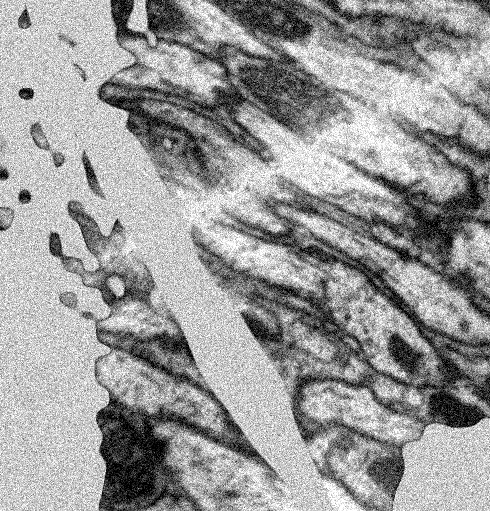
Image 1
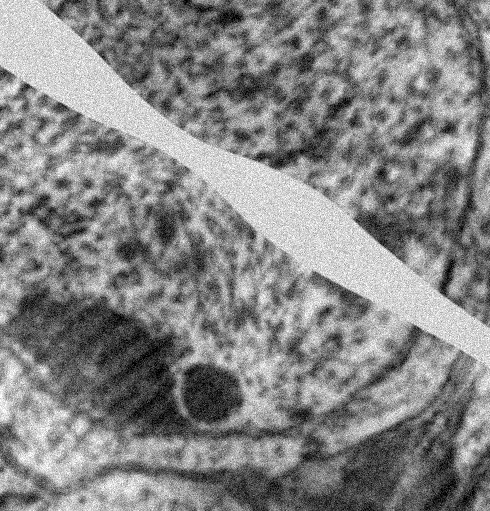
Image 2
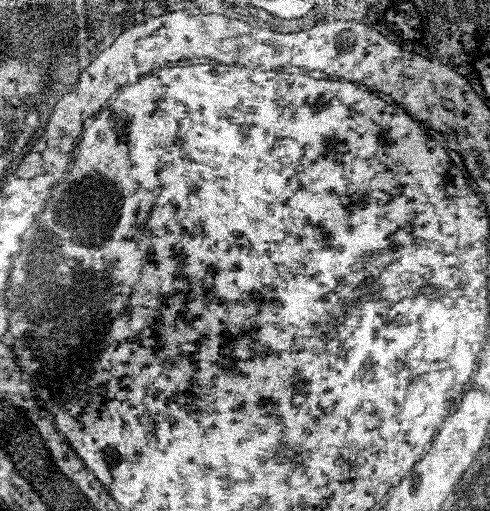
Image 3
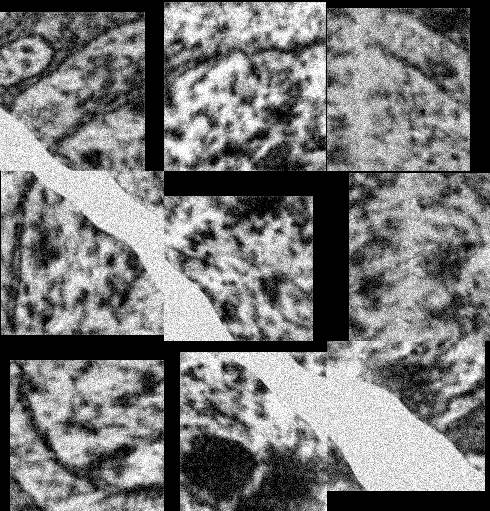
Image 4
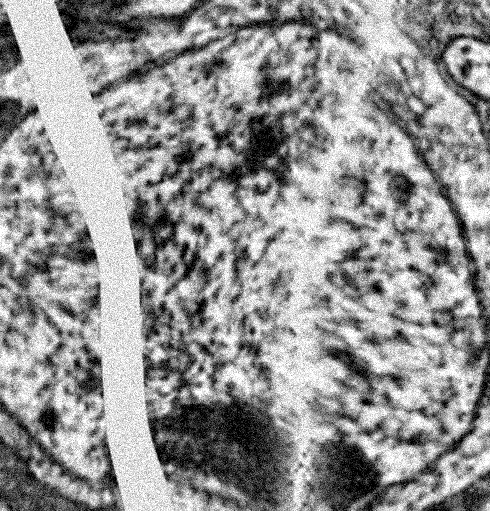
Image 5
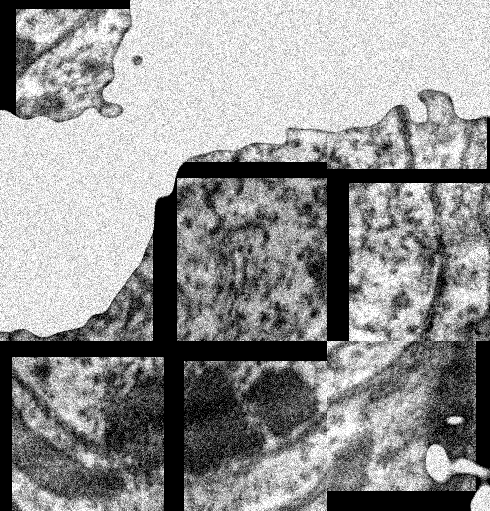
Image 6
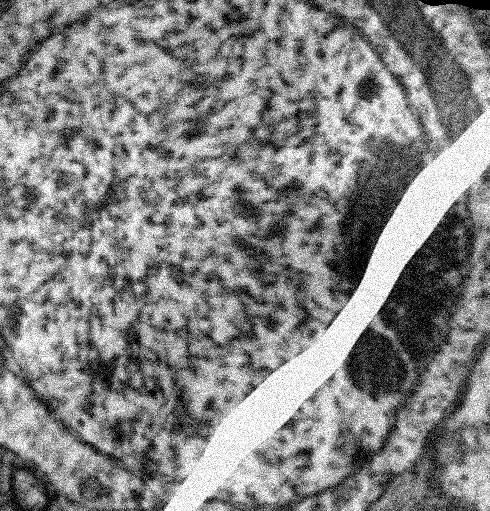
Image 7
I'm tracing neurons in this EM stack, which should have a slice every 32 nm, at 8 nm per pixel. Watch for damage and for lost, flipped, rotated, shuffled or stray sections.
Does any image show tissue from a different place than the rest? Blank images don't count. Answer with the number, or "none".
1

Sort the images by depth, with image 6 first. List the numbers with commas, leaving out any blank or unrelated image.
6, 5, 4, 3, 7, 2

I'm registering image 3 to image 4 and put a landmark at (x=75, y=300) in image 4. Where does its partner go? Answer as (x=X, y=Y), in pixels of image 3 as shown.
(x=280, y=128)

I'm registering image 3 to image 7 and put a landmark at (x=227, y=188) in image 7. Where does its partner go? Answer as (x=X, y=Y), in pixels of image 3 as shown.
(x=207, y=343)

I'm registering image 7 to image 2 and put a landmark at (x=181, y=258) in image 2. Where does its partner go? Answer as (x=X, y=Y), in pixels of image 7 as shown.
(x=261, y=231)

